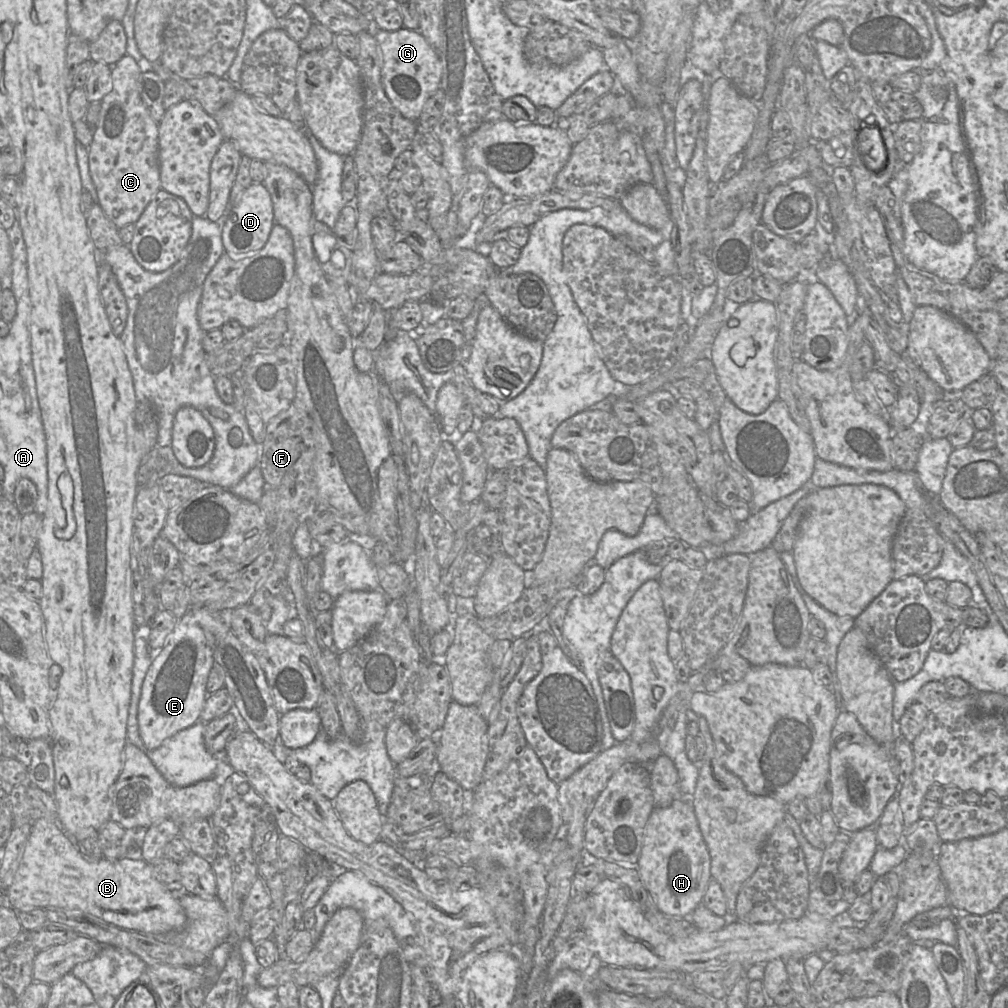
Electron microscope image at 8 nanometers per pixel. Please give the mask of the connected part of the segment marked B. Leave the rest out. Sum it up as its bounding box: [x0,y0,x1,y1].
[6,817,187,936]

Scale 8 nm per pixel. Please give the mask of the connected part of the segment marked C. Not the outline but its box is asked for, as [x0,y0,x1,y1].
[88,54,161,228]

